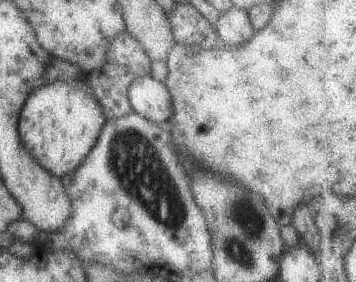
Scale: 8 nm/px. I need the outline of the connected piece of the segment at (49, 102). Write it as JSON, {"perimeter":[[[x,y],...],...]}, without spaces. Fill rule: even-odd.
{"perimeter":[[[51,82],[39,86],[30,91],[25,103],[22,105],[17,133],[20,137],[23,149],[50,174],[61,179],[73,173],[77,166],[84,161],[89,150],[95,145],[99,132],[106,122],[106,117],[102,114],[101,106],[96,99],[89,97],[87,93],[71,87],[69,82]]]}

